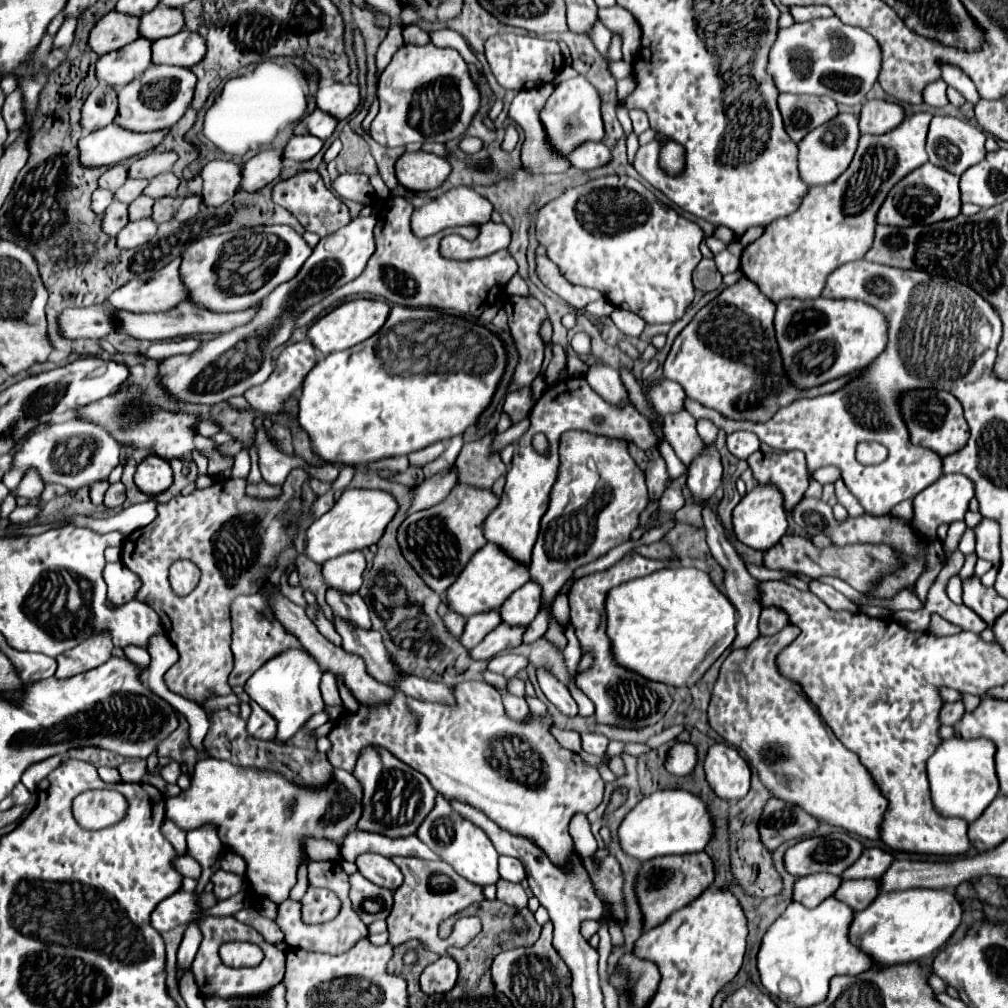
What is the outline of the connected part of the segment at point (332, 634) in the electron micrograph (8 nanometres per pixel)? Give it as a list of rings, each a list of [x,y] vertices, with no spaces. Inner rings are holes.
[[[322,612],[317,614],[314,623],[318,627],[320,633],[322,633],[322,635],[324,635],[330,642],[334,645],[342,645],[341,636],[336,632],[333,624],[325,618]]]

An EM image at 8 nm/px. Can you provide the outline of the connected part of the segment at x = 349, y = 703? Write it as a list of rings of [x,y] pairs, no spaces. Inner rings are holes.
[[[338,679],[338,691],[340,691],[340,699],[342,699],[346,711],[354,713],[354,711],[358,709],[358,701],[356,701],[356,697],[352,695],[352,691],[348,691],[348,687],[346,687],[340,679]]]

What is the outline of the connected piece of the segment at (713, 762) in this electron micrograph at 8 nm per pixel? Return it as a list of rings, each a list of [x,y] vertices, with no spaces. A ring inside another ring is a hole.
[[[724,743],[708,749],[704,771],[714,793],[728,801],[738,801],[750,791],[750,767],[742,755]]]

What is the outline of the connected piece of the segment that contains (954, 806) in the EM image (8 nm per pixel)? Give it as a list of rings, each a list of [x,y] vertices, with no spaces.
[[[952,737],[940,743],[936,753],[928,759],[928,781],[932,801],[942,815],[962,817],[968,823],[976,821],[982,811],[998,795],[998,777],[994,769],[996,745],[990,739],[962,739]]]

